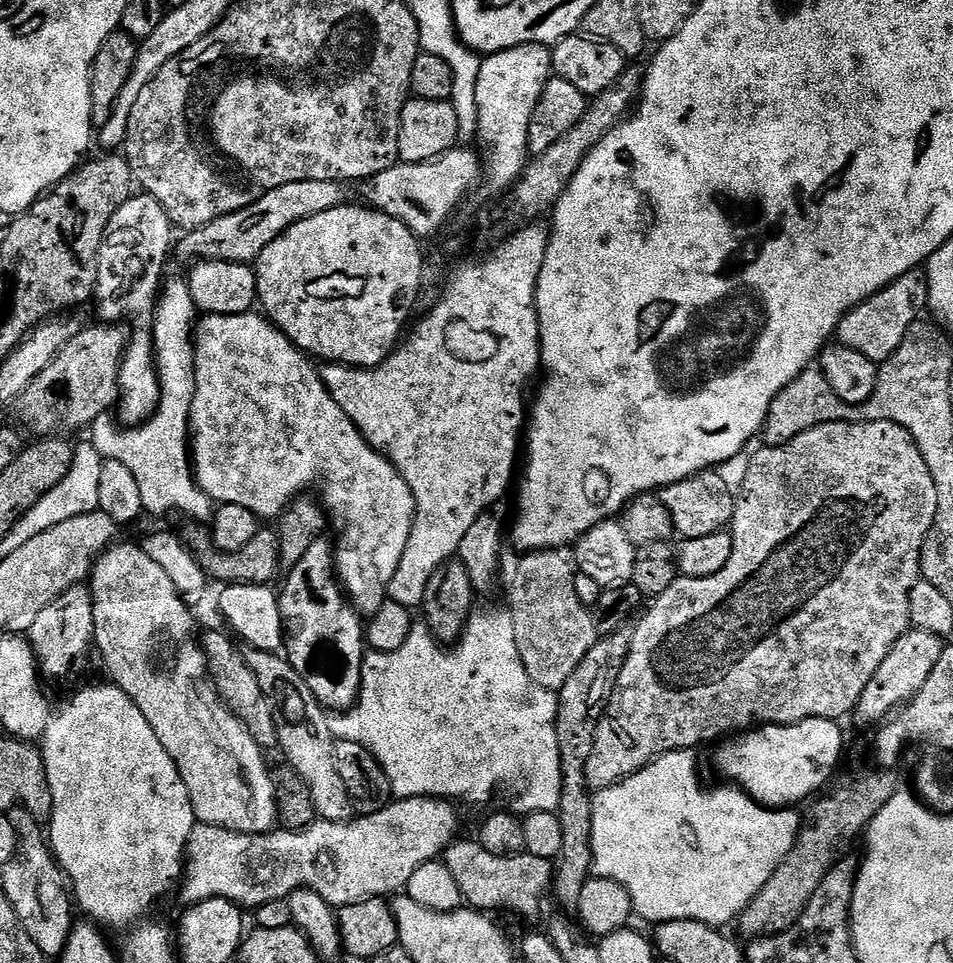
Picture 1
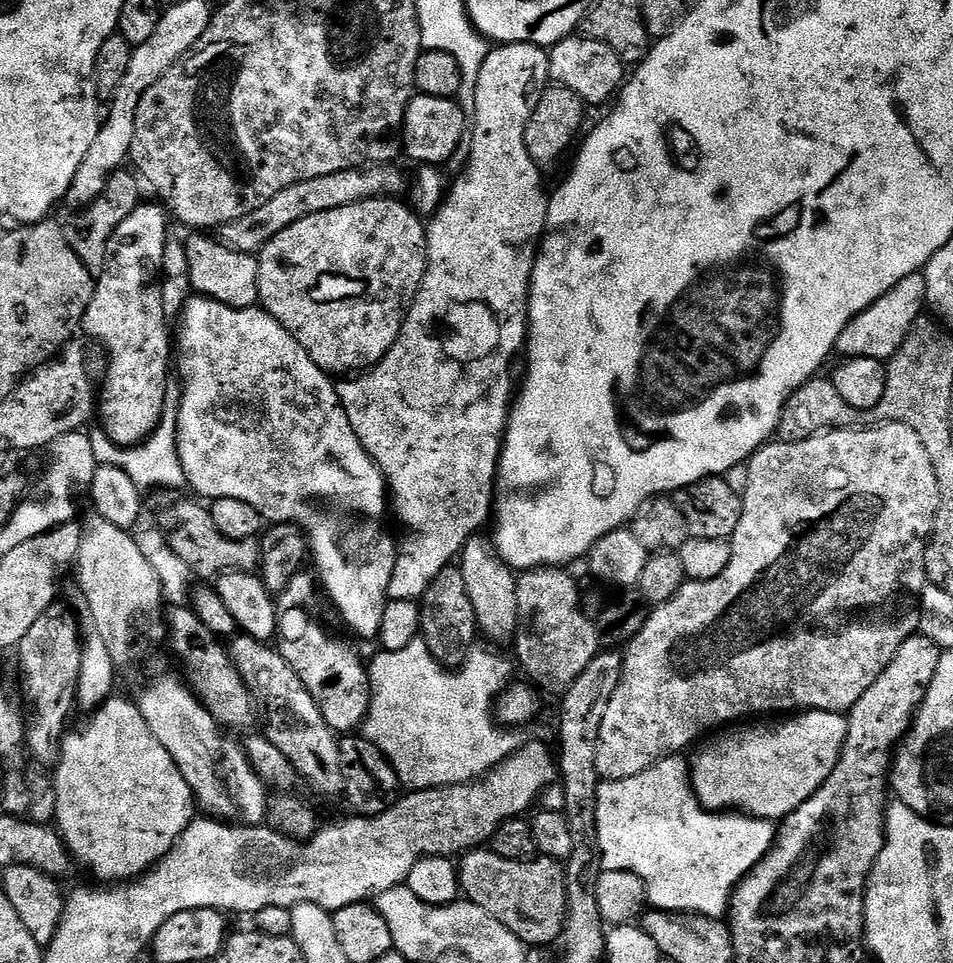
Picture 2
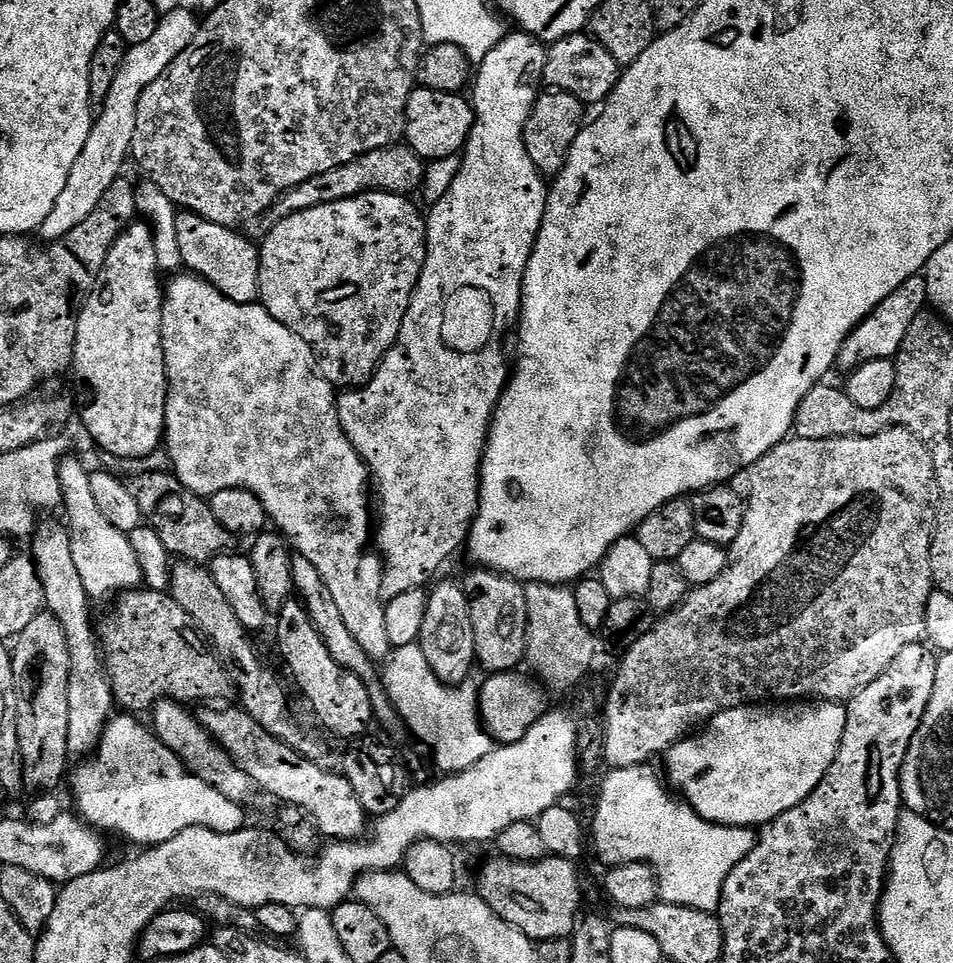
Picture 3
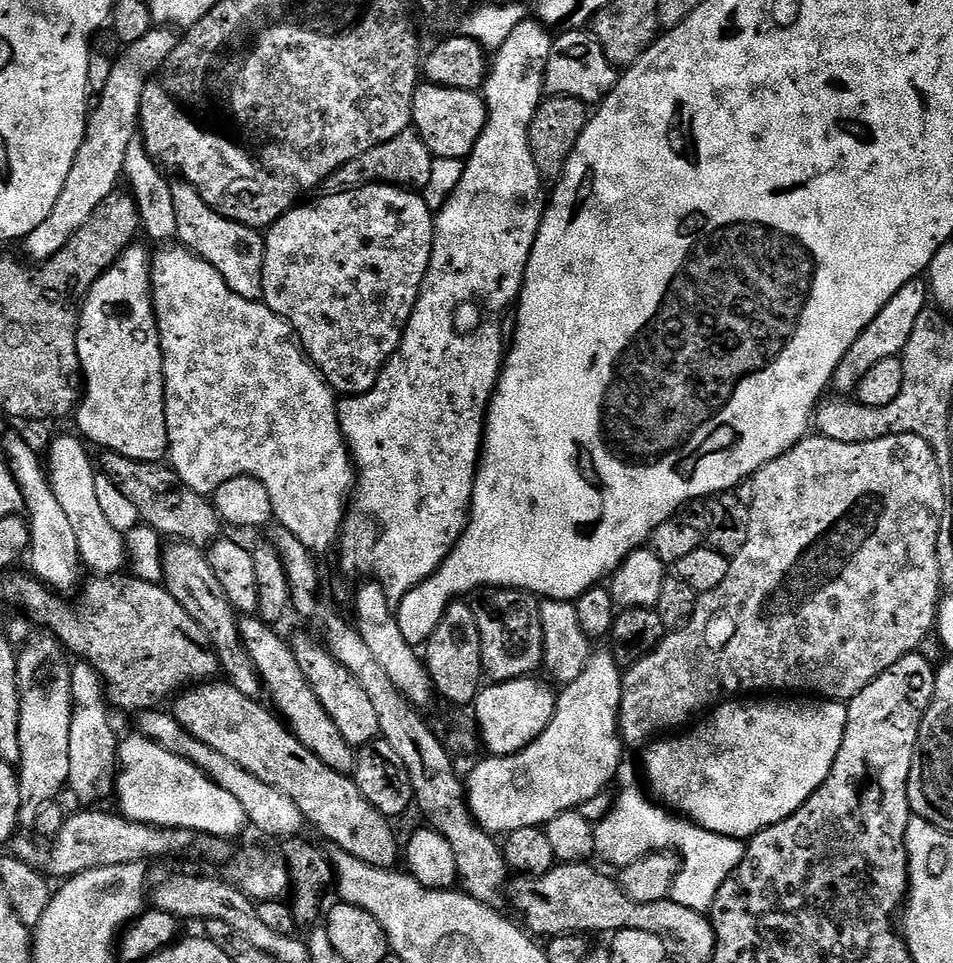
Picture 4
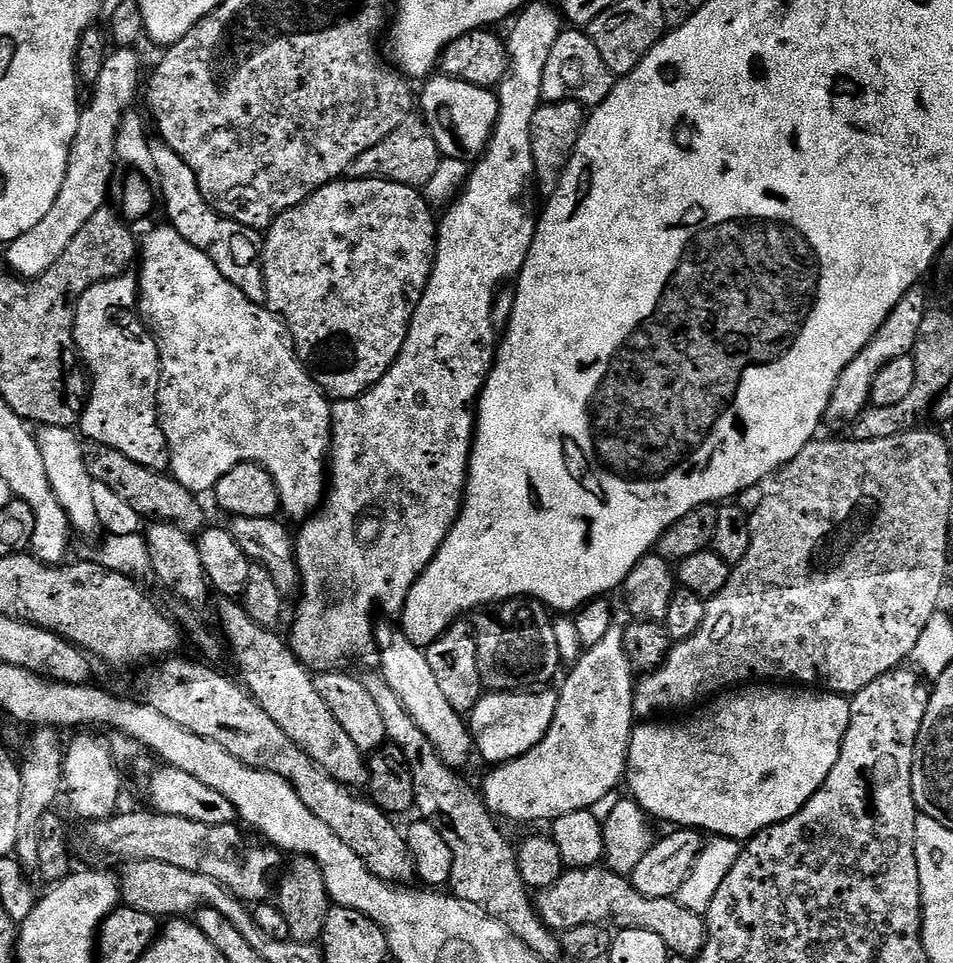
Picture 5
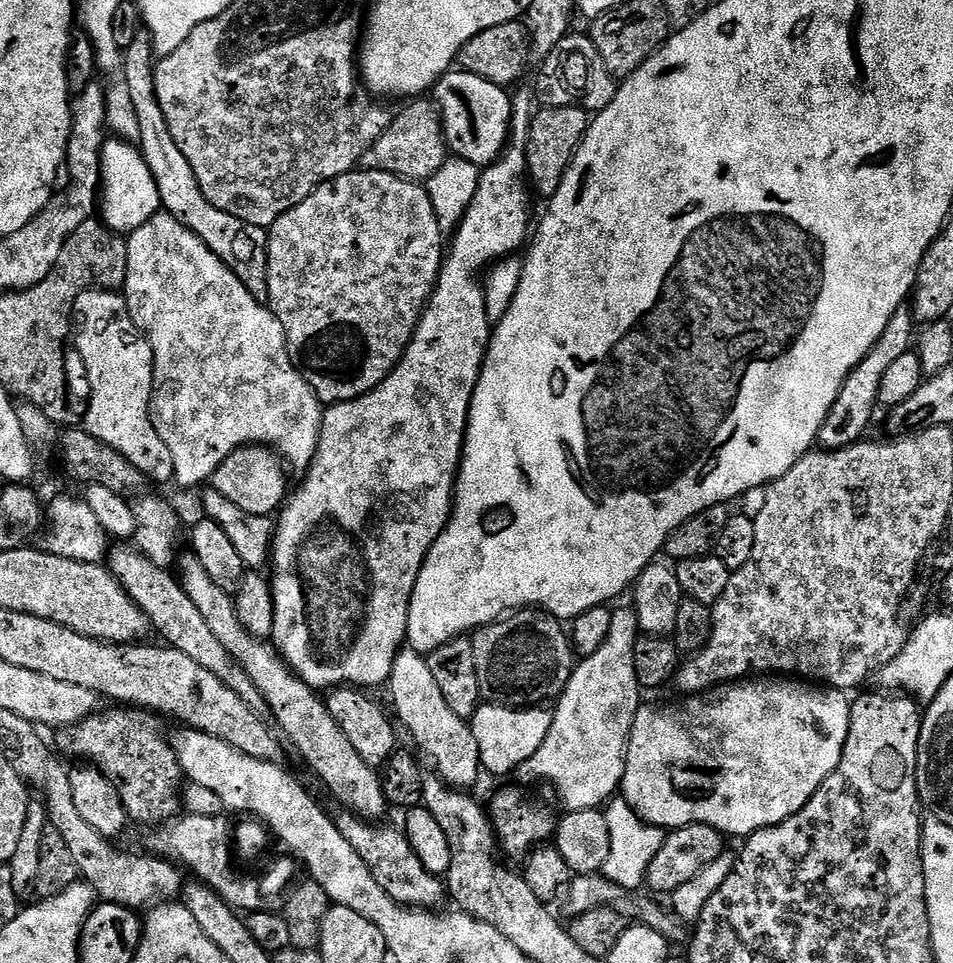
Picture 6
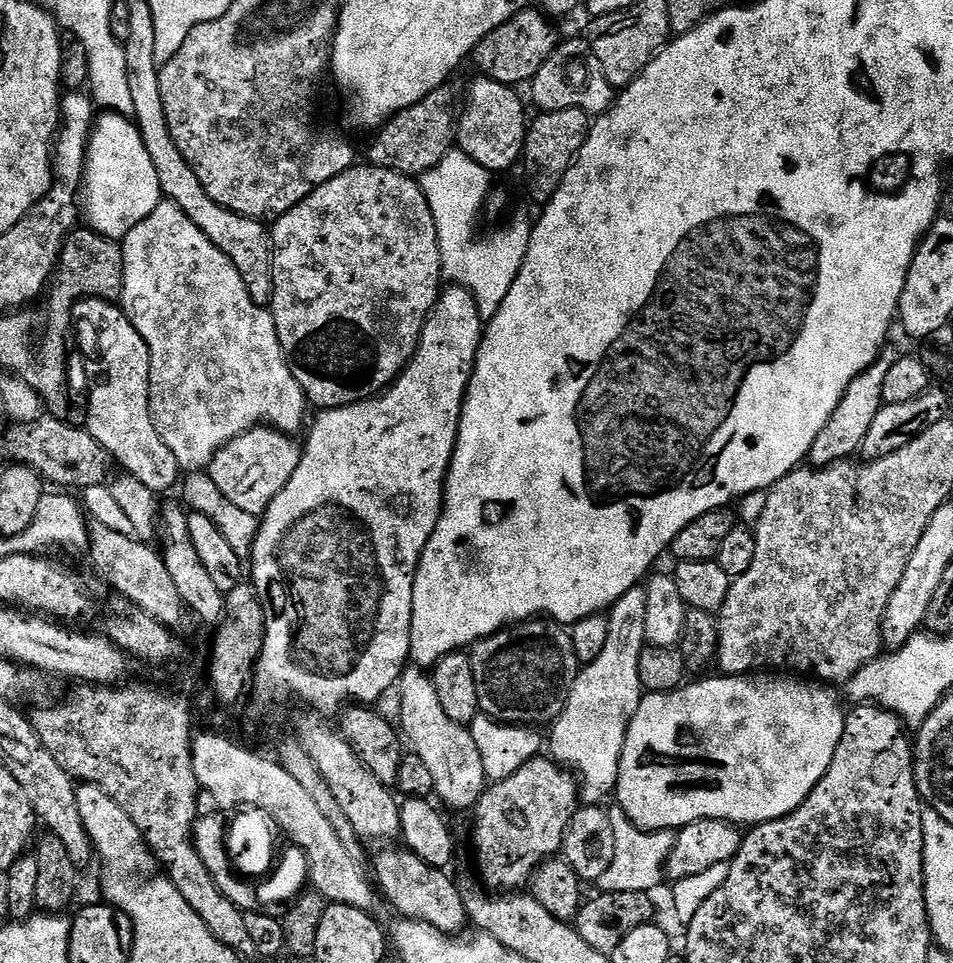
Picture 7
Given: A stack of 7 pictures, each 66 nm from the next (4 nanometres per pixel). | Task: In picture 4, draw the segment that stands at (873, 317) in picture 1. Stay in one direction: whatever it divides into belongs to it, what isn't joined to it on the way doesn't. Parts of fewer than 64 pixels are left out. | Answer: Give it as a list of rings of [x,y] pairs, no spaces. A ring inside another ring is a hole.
[[[917,278],[906,282],[906,286],[902,286],[902,290],[898,290],[898,294],[894,294],[894,298],[890,298],[886,306],[882,306],[878,318],[874,318],[874,322],[870,322],[870,326],[866,326],[866,330],[858,334],[854,346],[846,350],[842,362],[838,362],[838,370],[834,370],[832,375],[831,391],[836,394],[855,393],[858,382],[862,382],[862,378],[866,378],[868,371],[878,366],[878,362],[891,356],[900,356],[906,342],[910,342],[910,334],[914,330],[914,322],[918,322],[918,314],[922,314],[922,310],[929,307],[929,304],[930,287],[927,279]]]

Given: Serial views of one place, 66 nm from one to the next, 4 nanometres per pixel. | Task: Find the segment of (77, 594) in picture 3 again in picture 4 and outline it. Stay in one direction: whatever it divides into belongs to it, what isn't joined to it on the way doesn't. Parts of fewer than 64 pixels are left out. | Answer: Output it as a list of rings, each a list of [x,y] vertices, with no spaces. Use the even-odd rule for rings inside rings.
[[[12,440],[8,444],[8,469],[18,482],[24,498],[26,519],[29,528],[29,546],[26,560],[32,563],[31,575],[43,581],[53,592],[68,594],[81,583],[82,561],[78,554],[78,537],[74,535],[72,523],[62,511],[58,498],[54,498],[52,481],[48,478],[45,461],[24,440]],[[87,662],[72,664],[72,721],[70,722],[70,778],[68,788],[78,799],[81,805],[96,806],[99,800],[113,795],[118,775],[118,735],[112,729],[112,720],[108,717],[109,705],[106,703],[104,681],[100,679],[96,669]]]

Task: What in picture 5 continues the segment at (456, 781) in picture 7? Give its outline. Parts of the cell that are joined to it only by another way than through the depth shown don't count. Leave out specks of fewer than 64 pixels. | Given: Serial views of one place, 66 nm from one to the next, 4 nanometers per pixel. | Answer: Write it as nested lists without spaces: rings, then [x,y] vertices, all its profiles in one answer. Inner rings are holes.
[[[384,623],[388,624],[376,628],[379,671],[383,672],[386,682],[390,682],[394,694],[402,698],[402,706],[410,710],[410,718],[418,722],[418,730],[422,730],[422,734],[434,742],[434,750],[438,750],[442,762],[451,768],[464,770],[468,759],[474,756],[472,733],[465,717],[456,712],[442,694],[434,673],[430,671],[430,662],[426,662],[425,649],[414,646],[414,642],[410,642],[410,638],[406,638],[406,634],[395,623]]]

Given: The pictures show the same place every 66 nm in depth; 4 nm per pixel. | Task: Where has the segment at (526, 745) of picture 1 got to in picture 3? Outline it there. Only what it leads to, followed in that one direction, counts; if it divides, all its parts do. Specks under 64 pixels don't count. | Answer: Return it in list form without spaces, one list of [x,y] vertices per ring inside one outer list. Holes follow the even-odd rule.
[[[419,643],[395,649],[391,658],[383,665],[382,675],[386,690],[398,710],[400,719],[404,721],[407,731],[409,733],[412,731],[432,751],[437,766],[442,770],[441,773],[455,774],[466,770],[474,766],[474,762],[482,762],[482,758],[486,758],[486,754],[492,752],[494,741],[490,733],[485,730],[480,718],[477,689],[472,689],[471,683],[459,686],[444,684],[430,668],[430,662],[426,662],[426,654],[422,654]]]

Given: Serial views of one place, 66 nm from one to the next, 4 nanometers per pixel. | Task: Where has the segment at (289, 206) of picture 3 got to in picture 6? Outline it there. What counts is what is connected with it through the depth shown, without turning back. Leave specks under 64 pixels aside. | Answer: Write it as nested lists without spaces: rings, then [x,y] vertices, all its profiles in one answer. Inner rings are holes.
[[[416,98],[405,104],[408,105],[401,112],[397,111],[393,115],[390,126],[386,126],[382,138],[378,138],[378,142],[374,146],[370,146],[370,150],[366,150],[366,154],[362,154],[359,167],[363,170],[379,170],[386,174],[394,174],[402,177],[403,180],[427,182],[434,174],[438,174],[438,170],[442,170],[445,160],[450,156],[448,144],[444,141],[440,114],[436,111],[435,103],[428,98]]]

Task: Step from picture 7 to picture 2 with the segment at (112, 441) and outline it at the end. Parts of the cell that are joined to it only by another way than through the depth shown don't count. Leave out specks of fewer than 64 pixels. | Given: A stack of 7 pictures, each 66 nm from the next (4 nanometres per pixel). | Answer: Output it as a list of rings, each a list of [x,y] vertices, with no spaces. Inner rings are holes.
[[[141,202],[114,230],[108,243],[104,269],[98,274],[94,298],[90,298],[90,306],[84,312],[82,325],[83,331],[88,331],[108,351],[102,391],[98,396],[98,424],[114,443],[123,448],[133,448],[152,435],[164,417],[164,405],[170,400],[168,363],[171,360],[173,363],[174,360],[174,340],[171,335],[168,337],[170,318],[164,313],[162,302],[162,258],[170,238],[169,217],[165,209],[159,203],[156,204]]]

